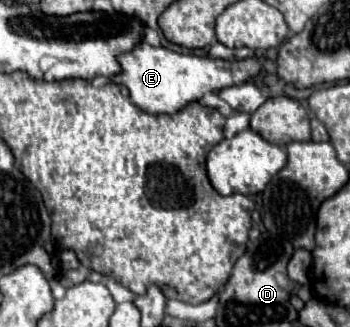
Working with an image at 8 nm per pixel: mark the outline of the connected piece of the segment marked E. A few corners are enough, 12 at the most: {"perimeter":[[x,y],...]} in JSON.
{"perimeter":[[145,41],[111,83],[145,113],[177,113],[239,85],[261,59],[225,61]]}

